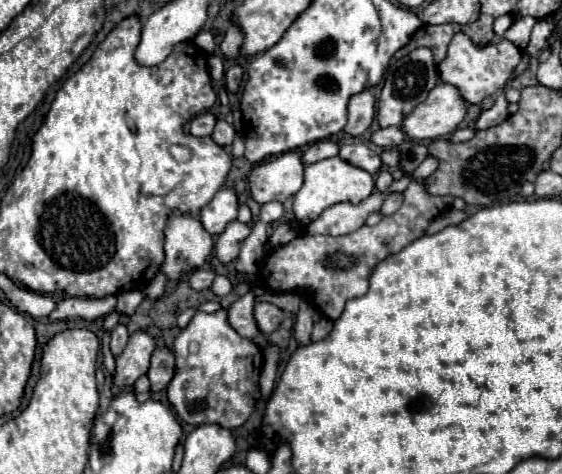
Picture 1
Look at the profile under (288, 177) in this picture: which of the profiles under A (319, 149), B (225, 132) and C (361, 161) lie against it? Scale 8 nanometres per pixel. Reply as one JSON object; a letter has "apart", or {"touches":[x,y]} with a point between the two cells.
{"A":{"touches":[302,161]},"B":"apart","C":"apart"}

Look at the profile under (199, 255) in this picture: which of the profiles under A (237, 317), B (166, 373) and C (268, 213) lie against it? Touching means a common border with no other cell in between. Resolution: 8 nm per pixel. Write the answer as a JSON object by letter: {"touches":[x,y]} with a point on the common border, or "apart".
{"A":"apart","B":"apart","C":"apart"}

